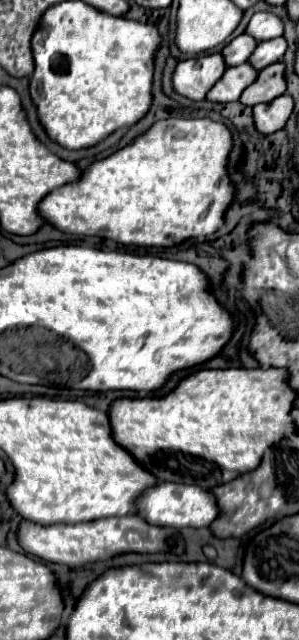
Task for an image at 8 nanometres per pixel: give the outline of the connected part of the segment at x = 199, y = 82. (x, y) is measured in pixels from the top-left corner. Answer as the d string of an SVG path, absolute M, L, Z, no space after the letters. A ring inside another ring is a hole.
M207 54L183 60L173 70L173 90L189 100L203 100L209 88L225 72L221 54Z

